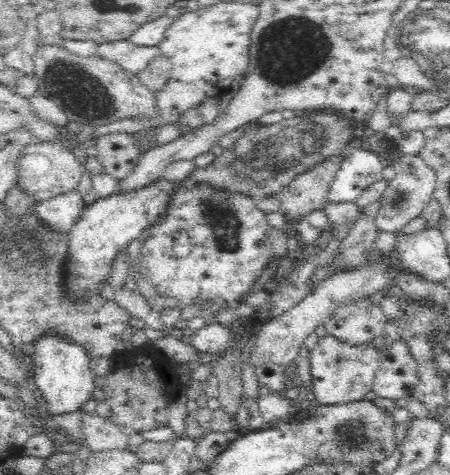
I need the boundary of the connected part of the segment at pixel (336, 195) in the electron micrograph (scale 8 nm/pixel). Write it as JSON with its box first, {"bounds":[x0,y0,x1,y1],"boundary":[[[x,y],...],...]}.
{"bounds":[329,147,384,203],"boundary":[[[365,147],[350,148],[330,186],[329,203],[354,203],[364,189],[384,179],[384,165],[377,155]]]}

